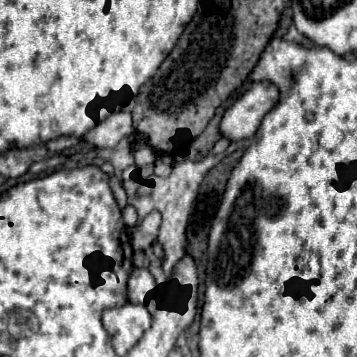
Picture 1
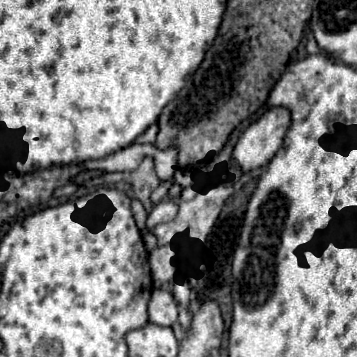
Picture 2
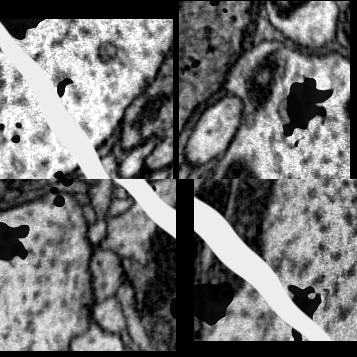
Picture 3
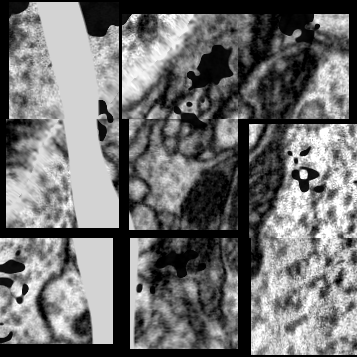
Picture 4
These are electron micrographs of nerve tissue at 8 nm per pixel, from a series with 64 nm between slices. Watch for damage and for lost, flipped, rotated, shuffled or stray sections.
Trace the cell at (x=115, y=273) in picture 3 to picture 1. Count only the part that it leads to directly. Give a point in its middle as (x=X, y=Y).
(x=145, y=235)

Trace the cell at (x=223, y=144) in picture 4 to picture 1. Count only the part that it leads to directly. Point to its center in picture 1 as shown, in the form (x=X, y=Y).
(x=241, y=122)

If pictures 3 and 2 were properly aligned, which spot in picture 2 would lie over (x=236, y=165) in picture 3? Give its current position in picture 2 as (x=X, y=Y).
(x=274, y=181)

